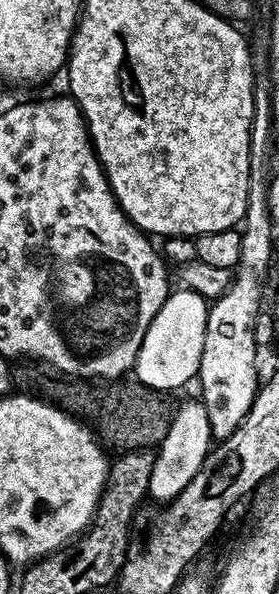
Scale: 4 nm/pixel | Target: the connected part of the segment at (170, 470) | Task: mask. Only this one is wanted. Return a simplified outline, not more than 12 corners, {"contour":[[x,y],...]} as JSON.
{"contour":[[201,399],[177,405],[152,466],[149,499],[196,478],[212,437]]}

